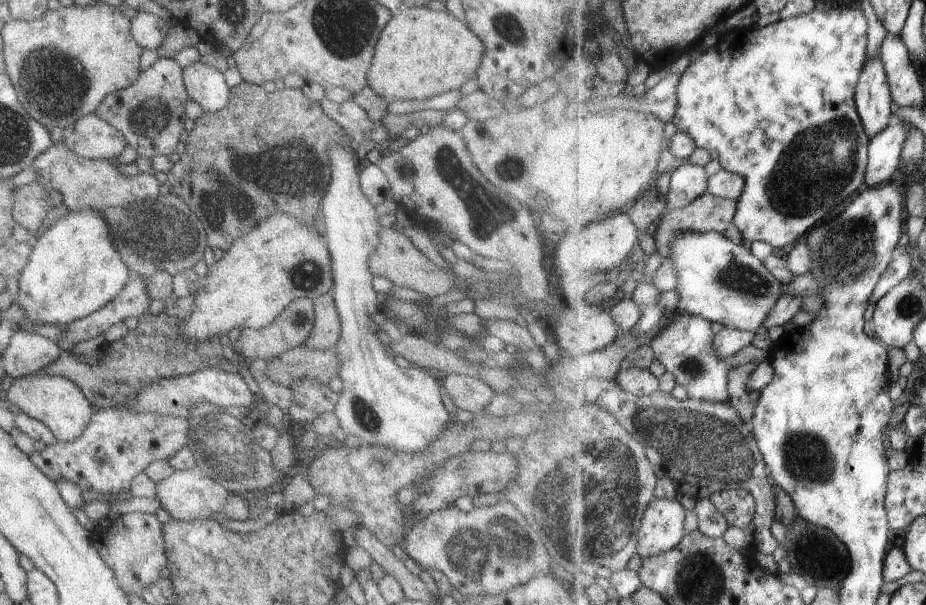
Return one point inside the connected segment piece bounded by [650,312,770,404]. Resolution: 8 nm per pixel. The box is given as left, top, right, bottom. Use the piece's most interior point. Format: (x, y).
(685, 347)

